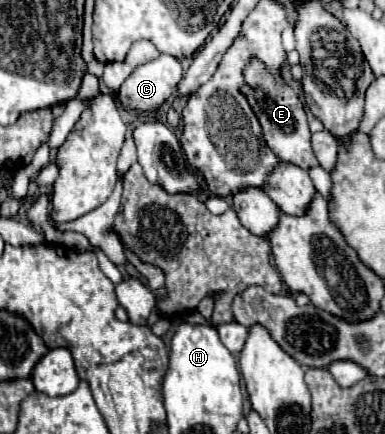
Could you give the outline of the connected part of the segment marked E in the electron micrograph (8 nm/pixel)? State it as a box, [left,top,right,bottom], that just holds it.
[241,59,317,169]

